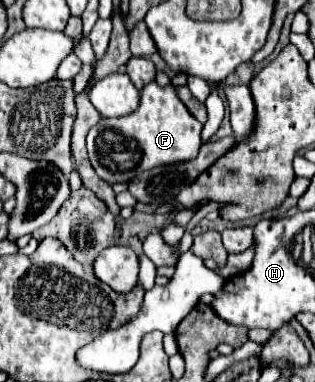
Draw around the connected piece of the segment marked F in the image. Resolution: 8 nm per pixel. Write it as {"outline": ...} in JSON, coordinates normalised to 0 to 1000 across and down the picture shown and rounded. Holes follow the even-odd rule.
{"outline":[[[498,215],[467,220],[448,236],[448,272],[416,304],[321,309],[276,351],[283,419],[321,471],[346,482],[410,476],[498,435],[619,419],[638,387],[638,325],[606,304],[587,272],[562,257],[549,220],[511,230]],[[454,414],[454,424],[448,424]]]}

